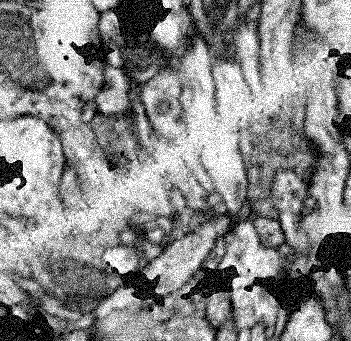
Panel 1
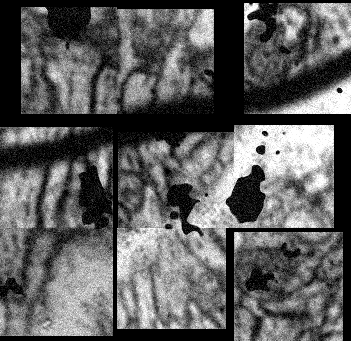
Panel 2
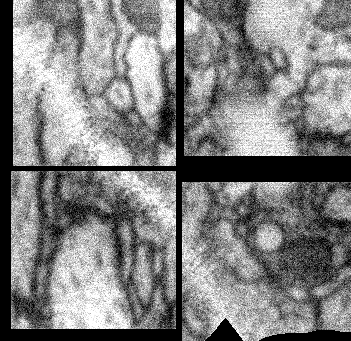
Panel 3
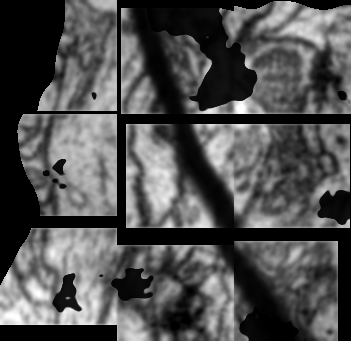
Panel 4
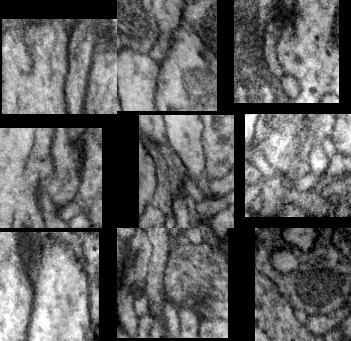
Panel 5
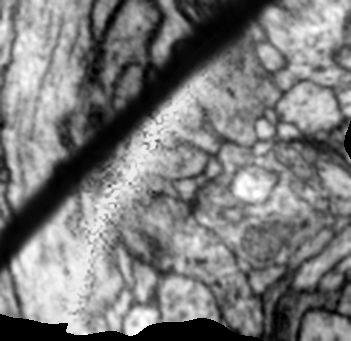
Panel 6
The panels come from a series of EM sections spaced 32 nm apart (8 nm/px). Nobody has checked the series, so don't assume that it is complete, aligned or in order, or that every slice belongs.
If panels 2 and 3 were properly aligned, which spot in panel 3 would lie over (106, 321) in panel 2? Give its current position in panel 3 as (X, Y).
(132, 291)

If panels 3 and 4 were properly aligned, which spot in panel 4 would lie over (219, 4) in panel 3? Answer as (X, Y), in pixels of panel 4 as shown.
(275, 93)

